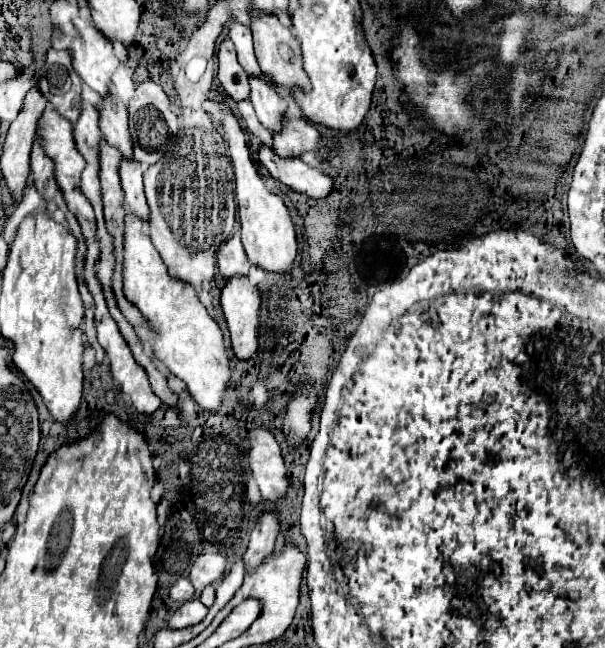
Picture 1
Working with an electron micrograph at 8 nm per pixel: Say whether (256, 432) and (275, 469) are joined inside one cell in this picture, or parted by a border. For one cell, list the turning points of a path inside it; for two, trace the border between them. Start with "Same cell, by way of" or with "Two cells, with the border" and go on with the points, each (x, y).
Same cell, by way of (258, 453)

